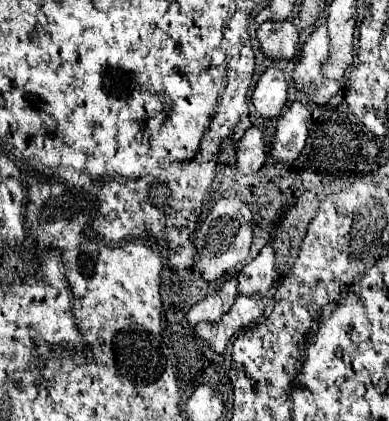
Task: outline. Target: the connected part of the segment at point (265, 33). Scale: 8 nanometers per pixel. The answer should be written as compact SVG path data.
M292 18L282 22L264 22L256 34L260 40L260 48L268 58L292 60L298 52L300 32Z

